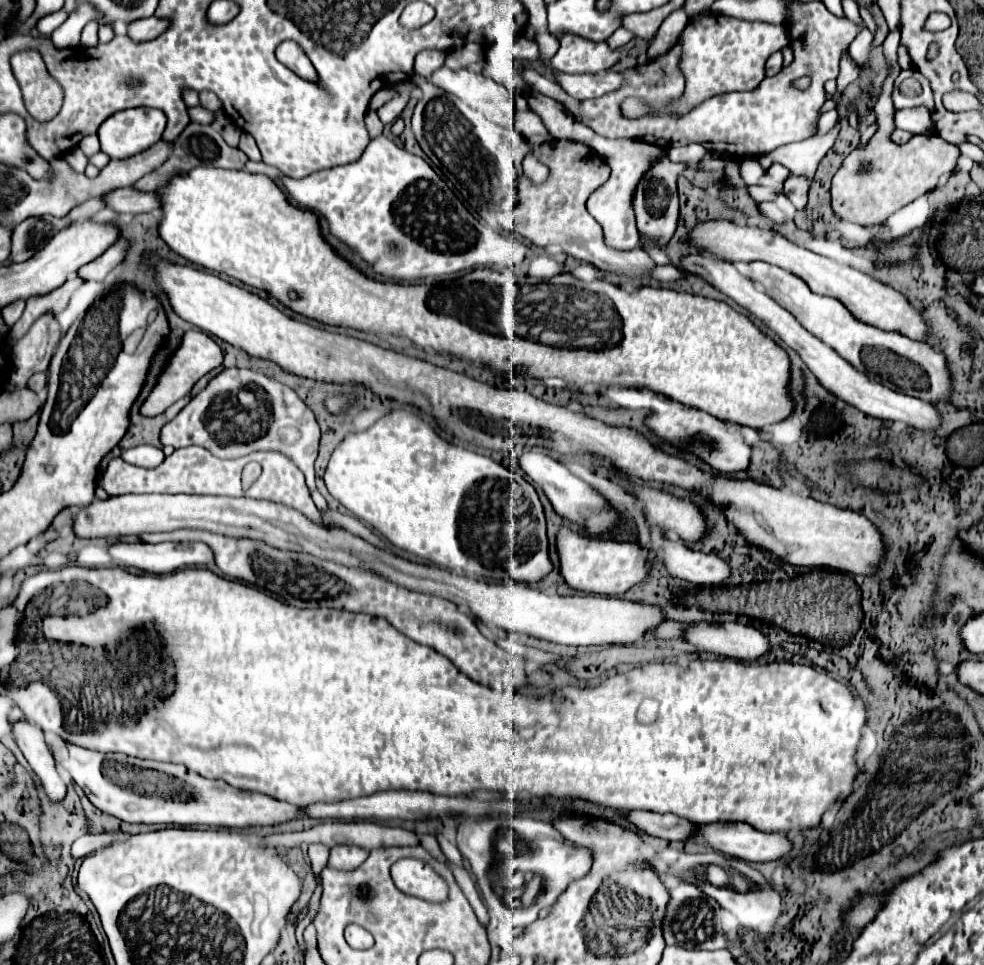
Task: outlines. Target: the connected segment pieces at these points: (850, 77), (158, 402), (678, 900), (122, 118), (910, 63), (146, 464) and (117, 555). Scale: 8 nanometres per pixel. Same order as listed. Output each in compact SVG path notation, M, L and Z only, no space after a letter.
M846 54L840 62L840 76L838 76L836 82L840 84L840 88L844 88L850 82L854 82L858 76L860 76L860 66L856 66L856 62Z
M188 330L182 336L180 346L168 356L168 362L166 362L164 370L160 372L160 376L158 376L152 392L148 394L148 398L144 400L144 404L140 408L140 414L142 416L158 416L158 414L162 414L176 400L180 400L184 396L190 396L194 384L206 372L214 370L220 364L222 364L222 350L220 350L220 346L206 332L202 332L202 330Z
M680 884L676 888L672 888L672 902L668 906L668 918L664 922L664 940L666 944L680 944L684 948L696 948L700 944L704 944L710 938L718 938L718 948L728 948L730 946L730 938L722 932L722 928L714 928L714 914L722 910L720 904L710 898L708 894L702 892L700 886L696 884Z
M130 108L108 116L98 128L98 138L102 152L110 158L128 158L156 144L164 128L166 118L162 110Z
M904 44L898 46L898 64L900 64L902 70L914 68L914 60L912 60L912 56L910 56L910 52L908 52L908 48Z
M144 444L144 446L134 446L134 448L124 450L122 460L128 464L142 466L142 468L156 468L164 460L164 454L160 448Z
M162 542L162 544L124 544L108 546L108 554L126 566L150 574L166 574L178 568L204 566L212 562L212 550L200 542Z

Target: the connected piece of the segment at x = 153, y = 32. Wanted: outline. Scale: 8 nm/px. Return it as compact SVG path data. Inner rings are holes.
M152 16L152 18L140 20L140 22L128 24L128 36L132 36L132 40L146 42L146 40L152 40L152 38L160 36L168 26L170 26L170 20L166 22L164 18Z

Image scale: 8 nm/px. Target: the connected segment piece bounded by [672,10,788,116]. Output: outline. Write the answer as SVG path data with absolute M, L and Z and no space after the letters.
M710 10L690 18L690 22L684 26L684 30L678 36L678 46L682 48L680 70L686 78L686 94L682 102L672 106L674 114L678 116L686 114L700 100L716 96L716 94L724 94L732 90L754 90L764 80L764 64L770 58L770 54L774 54L786 44L788 44L788 28L784 24L776 26L776 24L764 24L764 22L748 22L748 20L738 20L732 16L714 14Z

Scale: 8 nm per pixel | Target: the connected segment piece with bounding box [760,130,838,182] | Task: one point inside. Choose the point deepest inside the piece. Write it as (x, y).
(802, 158)

